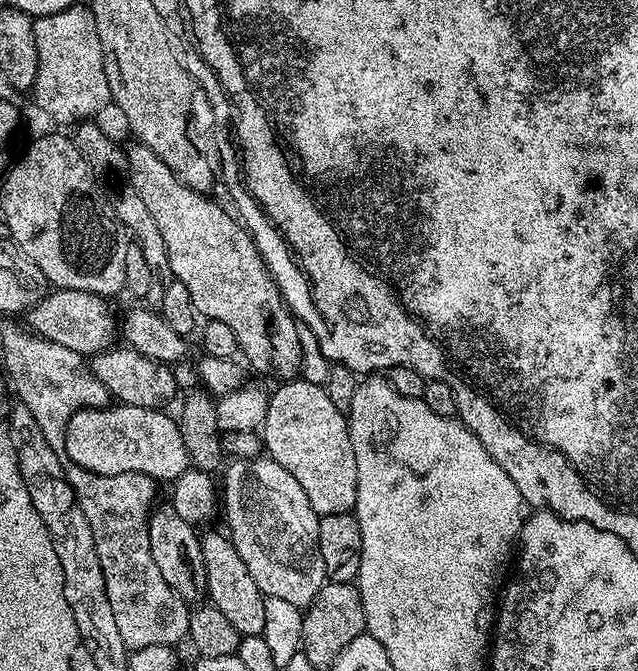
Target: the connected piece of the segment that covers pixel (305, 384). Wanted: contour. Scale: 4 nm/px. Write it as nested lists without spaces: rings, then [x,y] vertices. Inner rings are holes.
[[[292,378],[281,383],[284,385],[269,395],[262,427],[263,451],[278,462],[282,470],[290,470],[290,474],[294,474],[306,498],[310,498],[310,506],[314,506],[317,516],[351,513],[358,498],[358,466],[354,462],[354,446],[350,446],[348,417],[341,405],[327,394],[323,383],[300,379]]]

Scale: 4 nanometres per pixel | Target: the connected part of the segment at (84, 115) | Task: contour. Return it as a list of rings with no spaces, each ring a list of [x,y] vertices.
[[[74,2],[62,11],[35,17],[32,29],[38,51],[38,74],[32,87],[37,108],[64,124],[94,118],[109,108],[112,91],[106,81],[104,56],[91,7]]]

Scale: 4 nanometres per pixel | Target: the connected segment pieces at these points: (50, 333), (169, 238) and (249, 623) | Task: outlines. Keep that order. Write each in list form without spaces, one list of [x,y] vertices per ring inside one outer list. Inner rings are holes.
[[[56,288],[28,309],[27,327],[50,342],[58,342],[58,346],[66,346],[80,356],[91,358],[98,352],[107,352],[118,340],[118,324],[117,321],[116,324],[112,321],[112,316],[108,313],[108,304],[105,297],[86,290]]]
[[[132,142],[132,145],[127,145],[126,151],[128,153],[128,178],[132,181],[134,190],[138,190],[138,194],[142,197],[144,203],[150,210],[150,215],[153,216],[154,222],[158,225],[158,231],[162,234],[162,238],[166,238],[166,254],[170,262],[170,270],[172,271],[174,279],[186,285],[186,290],[190,290],[190,298],[194,302],[197,313],[205,321],[217,319],[220,322],[226,322],[231,330],[234,330],[234,337],[237,339],[237,346],[239,348],[239,355],[246,361],[247,367],[252,368],[256,372],[273,372],[276,376],[284,376],[280,378],[292,378],[297,375],[296,372],[300,368],[300,332],[298,327],[297,317],[293,316],[288,311],[281,295],[280,288],[276,284],[276,280],[268,273],[268,267],[264,264],[264,259],[260,256],[260,252],[256,248],[256,242],[249,234],[247,228],[231,211],[228,212],[220,204],[215,204],[211,199],[211,195],[203,192],[195,192],[190,186],[183,184],[176,175],[170,170],[170,166],[166,166],[166,162],[162,162],[162,158],[158,158],[158,154],[154,154],[154,150],[150,150],[145,144],[139,142]]]
[[[208,532],[200,536],[202,558],[206,562],[207,599],[212,607],[222,610],[222,615],[230,621],[234,630],[240,632],[241,637],[262,636],[266,626],[265,595],[258,590],[254,578],[250,578],[250,570],[246,570],[246,562],[242,562],[231,539],[221,532]]]

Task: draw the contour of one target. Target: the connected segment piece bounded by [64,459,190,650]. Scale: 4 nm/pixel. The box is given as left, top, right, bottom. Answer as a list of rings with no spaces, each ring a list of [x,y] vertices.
[[[70,459],[64,460],[64,473],[70,486],[76,491],[82,514],[86,514],[86,522],[90,522],[90,530],[94,530],[94,546],[98,546],[98,562],[102,562],[102,574],[106,578],[106,598],[110,598],[110,607],[114,609],[122,642],[126,642],[129,650],[146,646],[179,645],[179,640],[183,641],[188,635],[190,608],[177,596],[176,589],[170,587],[166,578],[162,578],[162,570],[158,570],[158,562],[154,562],[154,554],[150,554],[148,517],[158,500],[157,481],[144,473],[99,476],[76,465]]]

